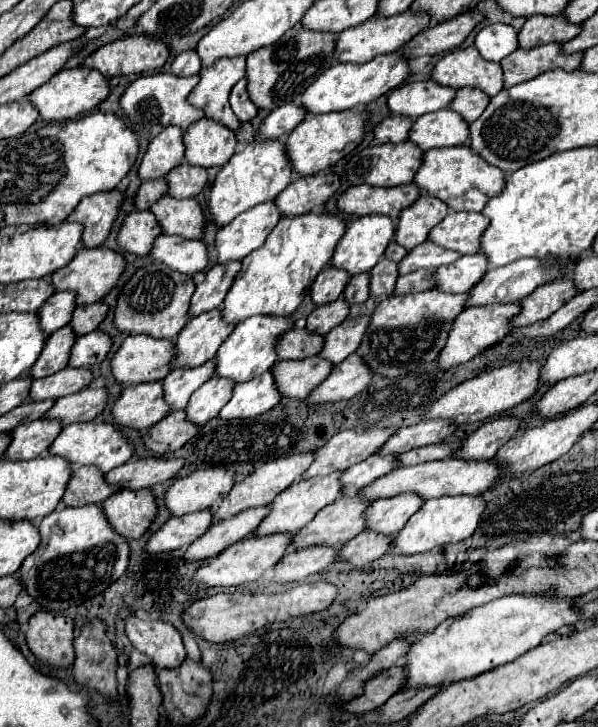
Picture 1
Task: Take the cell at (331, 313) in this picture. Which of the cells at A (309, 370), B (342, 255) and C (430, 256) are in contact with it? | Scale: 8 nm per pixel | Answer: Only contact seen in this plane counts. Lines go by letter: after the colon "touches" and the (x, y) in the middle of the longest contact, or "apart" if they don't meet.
A: apart
B: apart
C: apart

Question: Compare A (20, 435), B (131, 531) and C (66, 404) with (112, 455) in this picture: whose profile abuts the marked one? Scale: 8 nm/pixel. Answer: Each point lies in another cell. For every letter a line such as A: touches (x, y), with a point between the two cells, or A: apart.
A: touches (54, 439)
B: apart
C: touches (79, 421)

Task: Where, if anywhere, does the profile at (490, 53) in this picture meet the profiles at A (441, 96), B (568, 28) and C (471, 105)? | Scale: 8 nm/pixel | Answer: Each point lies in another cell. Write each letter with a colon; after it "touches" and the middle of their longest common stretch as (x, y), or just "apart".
A: apart
B: touches (518, 40)
C: apart

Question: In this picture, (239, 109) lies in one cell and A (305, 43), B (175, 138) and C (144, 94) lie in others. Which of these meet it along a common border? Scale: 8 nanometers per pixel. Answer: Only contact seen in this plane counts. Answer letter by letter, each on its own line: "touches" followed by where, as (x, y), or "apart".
A: touches (249, 95)
B: apart
C: apart

